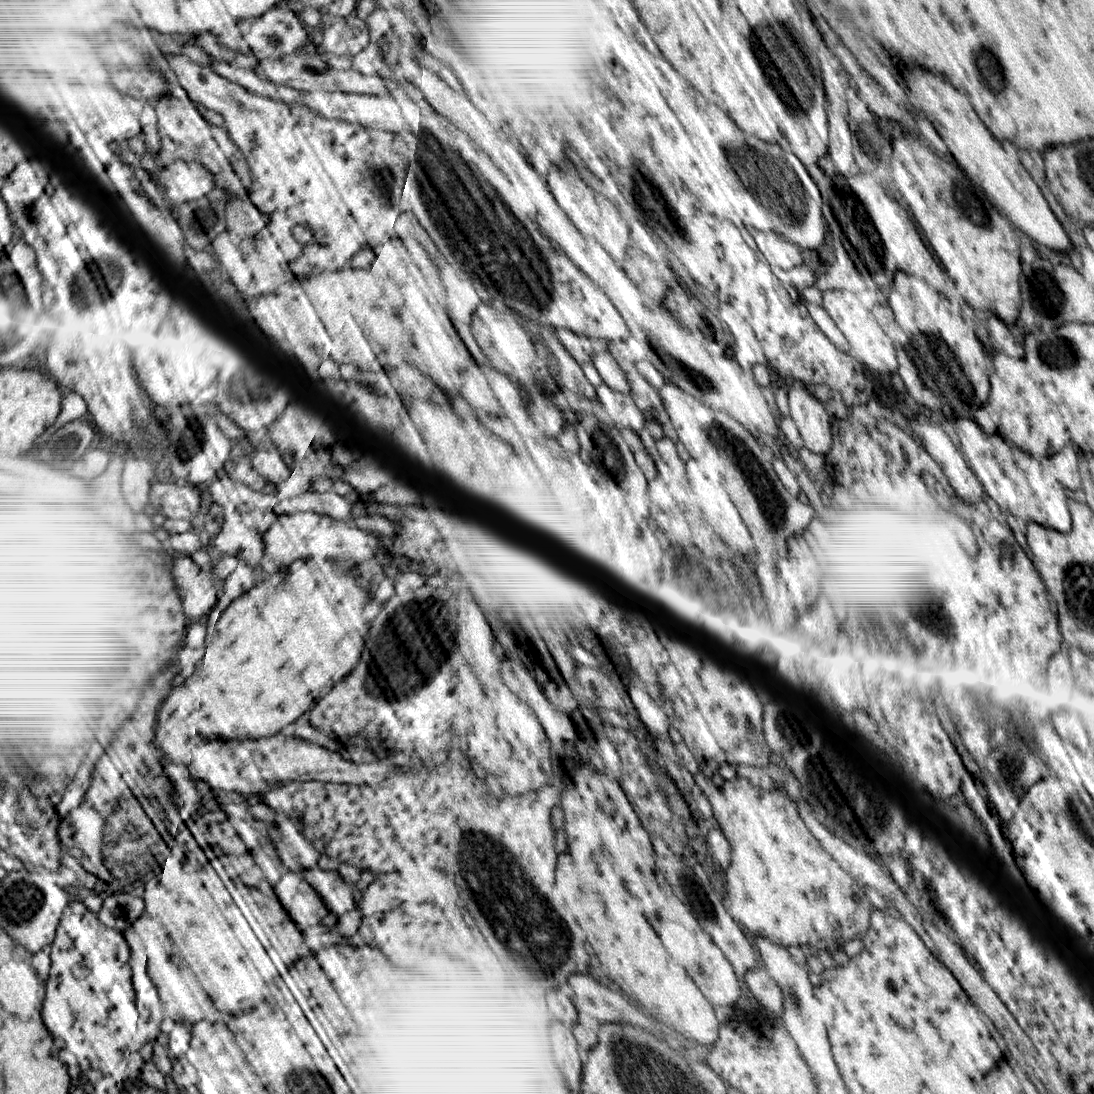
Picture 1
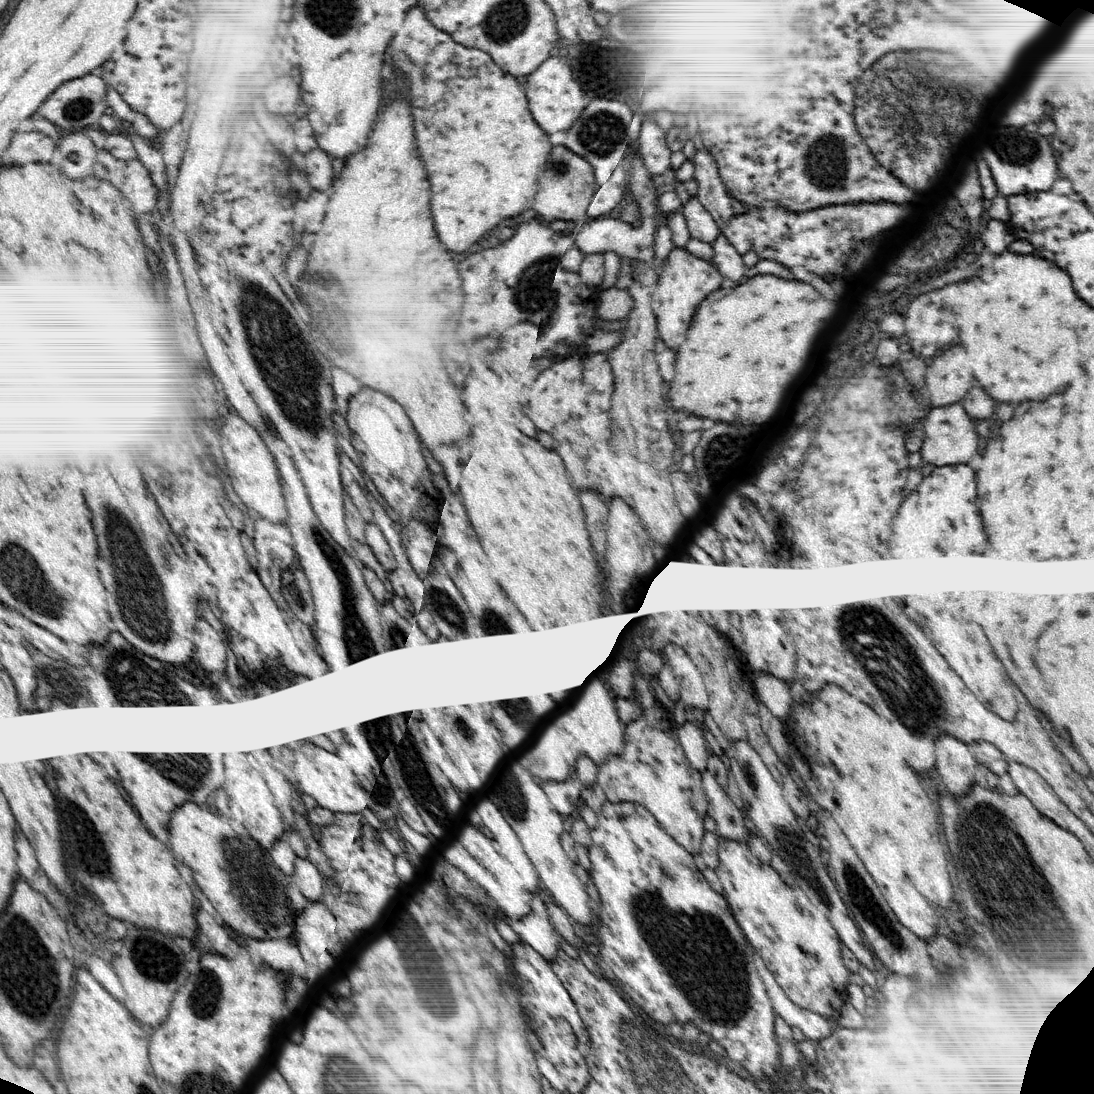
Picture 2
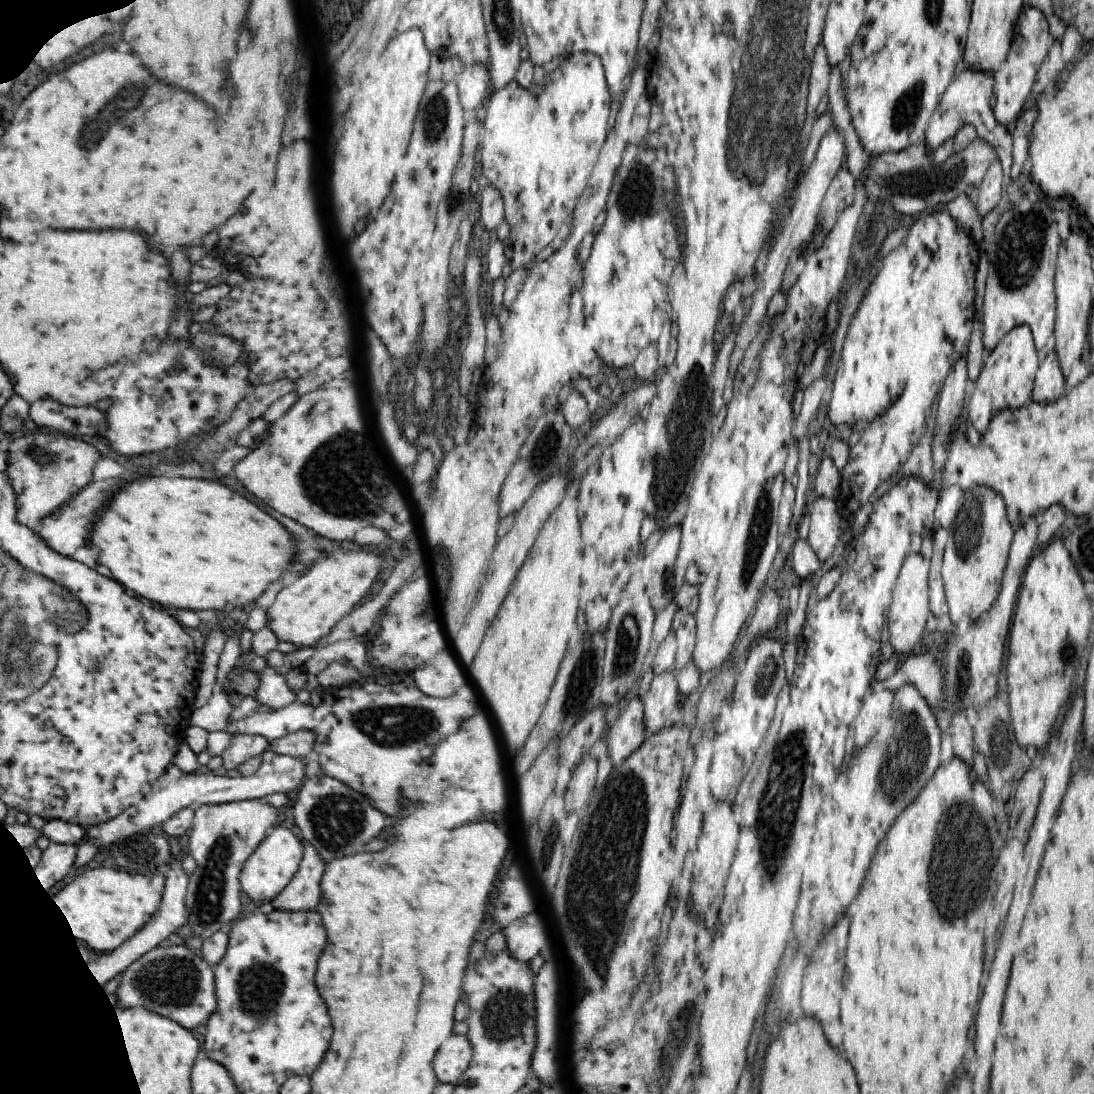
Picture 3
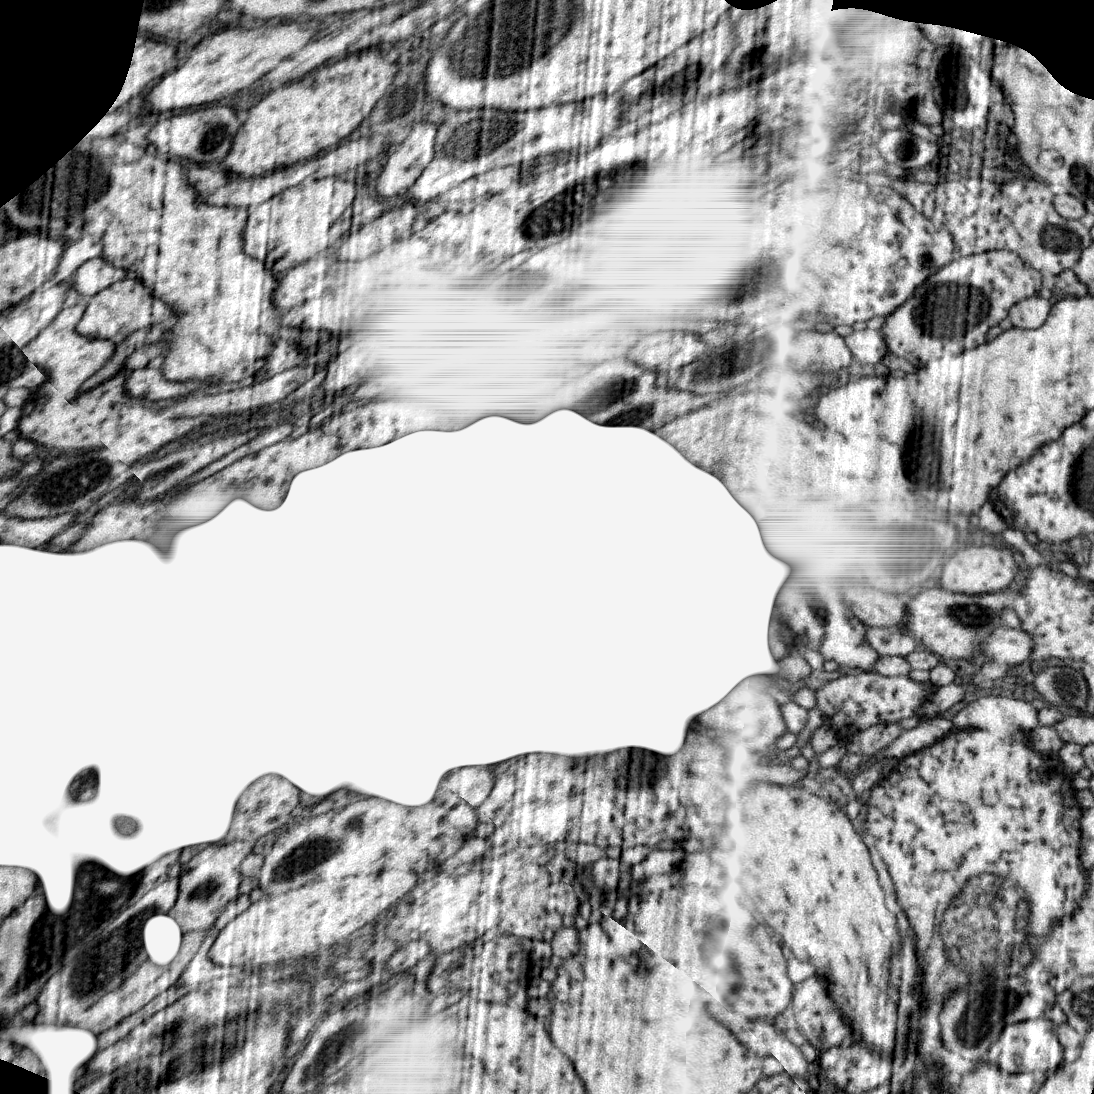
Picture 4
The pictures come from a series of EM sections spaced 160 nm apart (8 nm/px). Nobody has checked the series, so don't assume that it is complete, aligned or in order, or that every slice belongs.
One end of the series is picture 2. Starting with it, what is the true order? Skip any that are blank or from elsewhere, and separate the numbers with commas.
2, 1, 3, 4

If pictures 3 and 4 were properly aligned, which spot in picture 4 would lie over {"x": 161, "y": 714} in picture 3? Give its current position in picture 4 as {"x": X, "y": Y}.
{"x": 941, "y": 751}

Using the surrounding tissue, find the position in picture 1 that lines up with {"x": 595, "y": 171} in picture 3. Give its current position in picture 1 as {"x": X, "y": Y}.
{"x": 804, "y": 820}

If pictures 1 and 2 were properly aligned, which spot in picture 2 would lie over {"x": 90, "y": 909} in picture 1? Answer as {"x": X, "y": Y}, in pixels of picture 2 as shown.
{"x": 1011, "y": 225}

